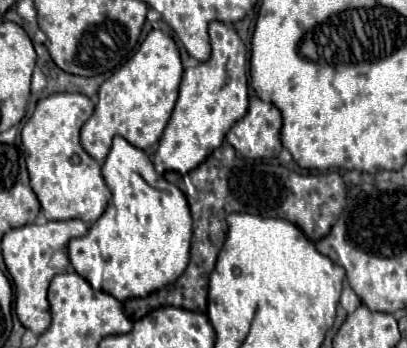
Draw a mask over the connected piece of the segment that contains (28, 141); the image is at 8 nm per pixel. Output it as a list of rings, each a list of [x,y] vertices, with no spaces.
[[[51,94],[37,102],[35,112],[23,126],[21,138],[31,188],[47,220],[79,218],[93,224],[109,204],[111,192],[101,176],[101,164],[93,160],[79,142],[81,126],[89,120],[93,110],[95,104],[85,94]]]

